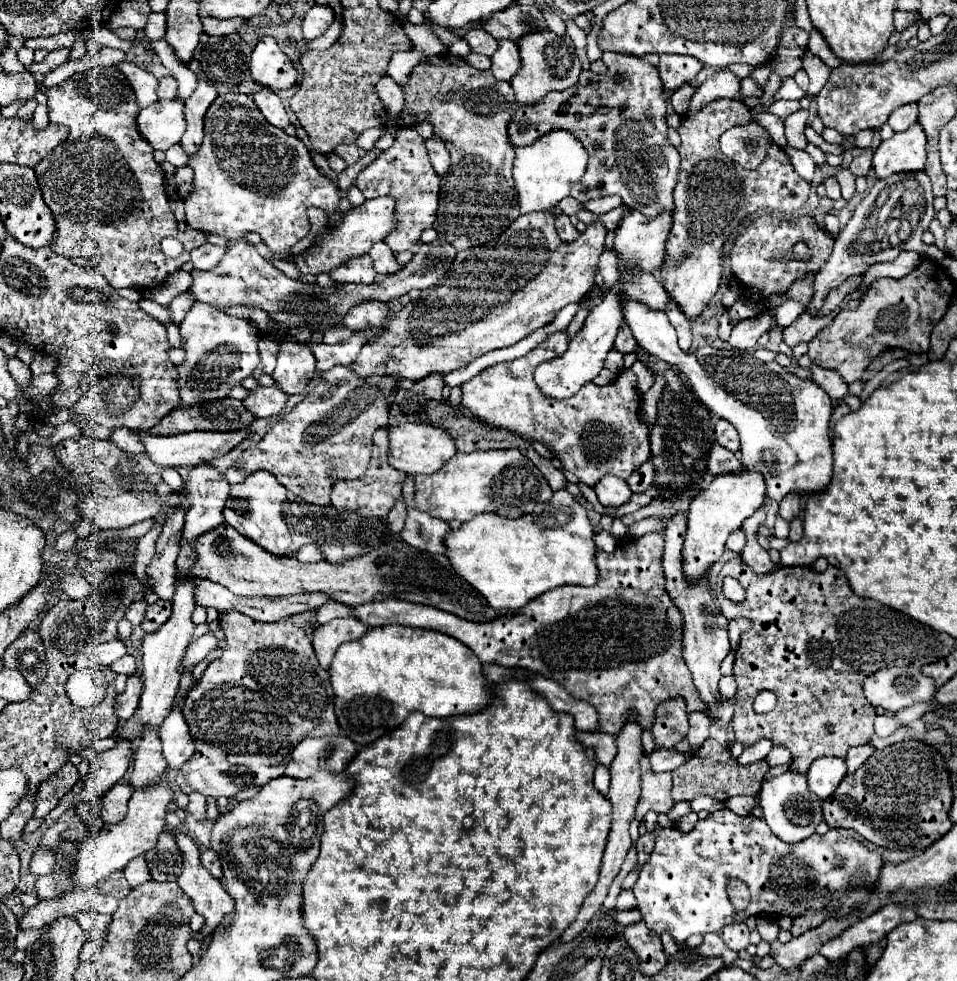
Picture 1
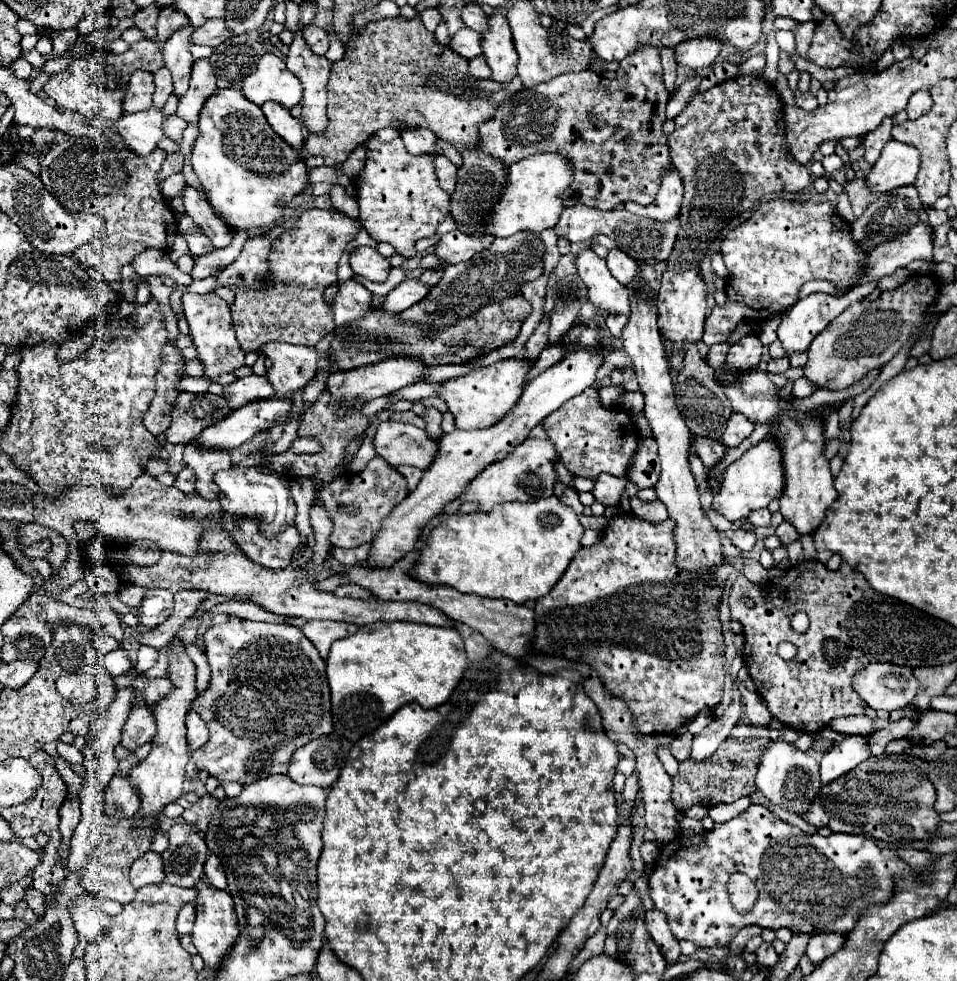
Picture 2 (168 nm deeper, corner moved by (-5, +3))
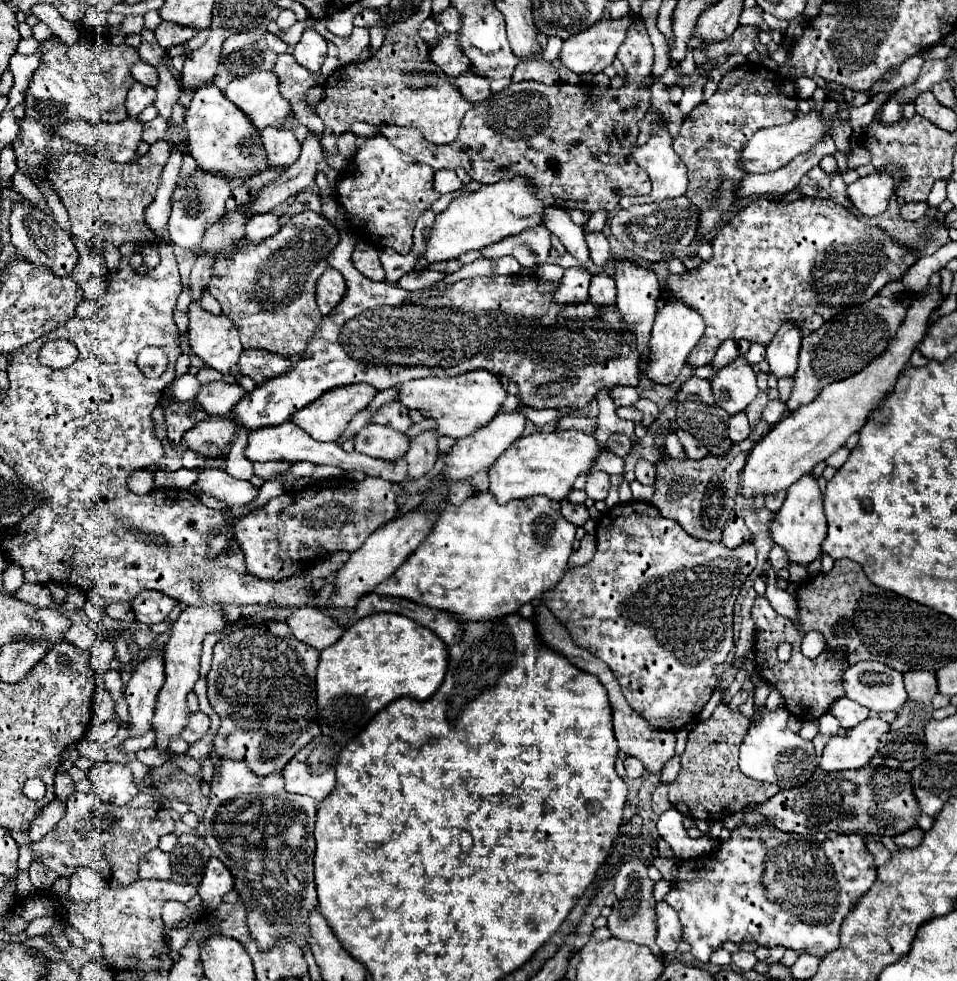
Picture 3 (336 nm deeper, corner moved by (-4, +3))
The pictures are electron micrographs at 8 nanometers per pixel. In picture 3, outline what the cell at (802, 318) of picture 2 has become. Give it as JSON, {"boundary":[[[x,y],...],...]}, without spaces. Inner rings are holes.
{"boundary":[[[786,321],[774,339],[768,343],[768,363],[770,373],[776,377],[794,375],[798,367],[798,353],[802,343],[802,329],[794,321]]]}

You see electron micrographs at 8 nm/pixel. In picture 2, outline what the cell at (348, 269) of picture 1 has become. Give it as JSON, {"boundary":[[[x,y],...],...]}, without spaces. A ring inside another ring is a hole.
{"boundary":[[[357,247],[351,253],[351,269],[369,281],[383,283],[389,275],[389,261],[373,247]]]}

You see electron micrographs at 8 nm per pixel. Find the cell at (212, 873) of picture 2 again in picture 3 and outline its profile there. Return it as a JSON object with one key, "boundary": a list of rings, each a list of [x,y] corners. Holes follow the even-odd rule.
{"boundary":[[[210,857],[208,865],[206,865],[204,879],[198,887],[204,911],[206,913],[216,911],[216,907],[222,903],[222,897],[228,891],[232,891],[232,887],[234,887],[234,881],[230,877],[230,871],[216,857]]]}

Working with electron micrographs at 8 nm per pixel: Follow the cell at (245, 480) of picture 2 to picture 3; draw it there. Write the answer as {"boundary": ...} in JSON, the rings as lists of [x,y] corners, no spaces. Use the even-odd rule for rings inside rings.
{"boundary":[[[204,467],[198,475],[198,485],[202,493],[226,503],[226,507],[242,507],[258,497],[258,487],[254,487],[250,481],[234,479],[222,469]]]}

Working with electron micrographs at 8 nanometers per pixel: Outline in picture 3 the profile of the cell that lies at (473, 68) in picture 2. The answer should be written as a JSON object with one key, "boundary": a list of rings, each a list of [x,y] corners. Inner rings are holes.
{"boundary":[[[466,69],[462,71],[460,77],[456,77],[456,87],[462,91],[462,95],[466,95],[466,99],[480,103],[482,99],[486,99],[492,91],[490,91],[490,79],[484,75],[478,75],[474,69]]]}

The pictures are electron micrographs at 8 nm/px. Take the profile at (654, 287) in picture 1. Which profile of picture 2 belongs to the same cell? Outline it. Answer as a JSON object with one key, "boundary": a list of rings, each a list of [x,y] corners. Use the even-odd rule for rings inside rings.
{"boundary":[[[611,249],[605,257],[605,263],[607,263],[607,269],[611,269],[611,275],[615,279],[619,279],[623,285],[631,285],[631,283],[639,285],[641,283],[637,263],[621,249]]]}

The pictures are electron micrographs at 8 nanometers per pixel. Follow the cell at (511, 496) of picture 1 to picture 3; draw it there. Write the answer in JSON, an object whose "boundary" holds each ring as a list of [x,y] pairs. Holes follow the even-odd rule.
{"boundary":[[[536,431],[526,437],[520,437],[506,453],[502,453],[502,457],[494,463],[494,467],[488,473],[488,491],[500,505],[506,505],[512,499],[526,499],[532,495],[546,495],[554,501],[562,501],[562,497],[568,497],[574,479],[580,473],[588,471],[596,457],[598,441],[592,435],[578,431]]]}

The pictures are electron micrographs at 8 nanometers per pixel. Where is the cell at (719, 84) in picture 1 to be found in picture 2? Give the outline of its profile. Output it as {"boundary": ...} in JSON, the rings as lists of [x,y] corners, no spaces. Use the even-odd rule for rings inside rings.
{"boundary":[[[757,53],[757,55],[751,55],[741,67],[739,67],[739,73],[741,75],[759,75],[765,67],[765,53]]]}

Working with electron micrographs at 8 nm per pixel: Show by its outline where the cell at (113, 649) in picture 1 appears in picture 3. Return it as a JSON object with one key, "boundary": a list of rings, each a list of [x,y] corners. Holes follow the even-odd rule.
{"boundary":[[[72,625],[64,639],[70,641],[72,645],[80,647],[80,649],[90,649],[94,645],[94,641],[100,639],[100,637],[98,637],[96,629],[90,627],[90,625]]]}

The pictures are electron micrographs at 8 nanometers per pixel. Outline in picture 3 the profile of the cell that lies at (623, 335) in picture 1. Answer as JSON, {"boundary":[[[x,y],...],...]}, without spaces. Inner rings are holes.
{"boundary":[[[594,275],[592,277],[590,303],[596,307],[616,307],[616,283],[610,275]]]}

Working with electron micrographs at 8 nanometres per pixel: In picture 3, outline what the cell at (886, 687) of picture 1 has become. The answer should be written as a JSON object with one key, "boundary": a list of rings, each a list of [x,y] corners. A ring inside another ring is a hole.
{"boundary":[[[860,661],[846,669],[844,689],[848,699],[878,713],[898,711],[908,701],[902,673],[880,661]]]}

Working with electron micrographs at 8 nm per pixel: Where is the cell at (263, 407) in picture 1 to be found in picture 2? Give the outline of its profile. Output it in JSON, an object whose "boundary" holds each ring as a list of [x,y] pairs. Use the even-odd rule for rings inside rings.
{"boundary":[[[257,375],[235,379],[227,387],[223,387],[221,393],[221,397],[227,399],[227,405],[231,405],[231,409],[237,409],[249,401],[267,399],[271,395],[275,395],[275,389],[267,381],[267,377],[257,377]]]}

